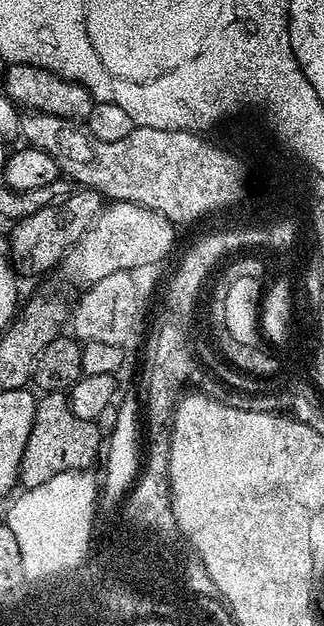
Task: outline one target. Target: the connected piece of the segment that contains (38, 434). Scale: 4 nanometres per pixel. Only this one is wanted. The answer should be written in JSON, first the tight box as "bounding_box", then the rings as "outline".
{"bounding_box":[19,391,99,489],"outline":[[[47,391],[38,398],[33,419],[33,431],[19,468],[19,480],[32,489],[58,473],[74,473],[92,468],[99,453],[99,425],[73,415],[68,394],[63,391]]]}

